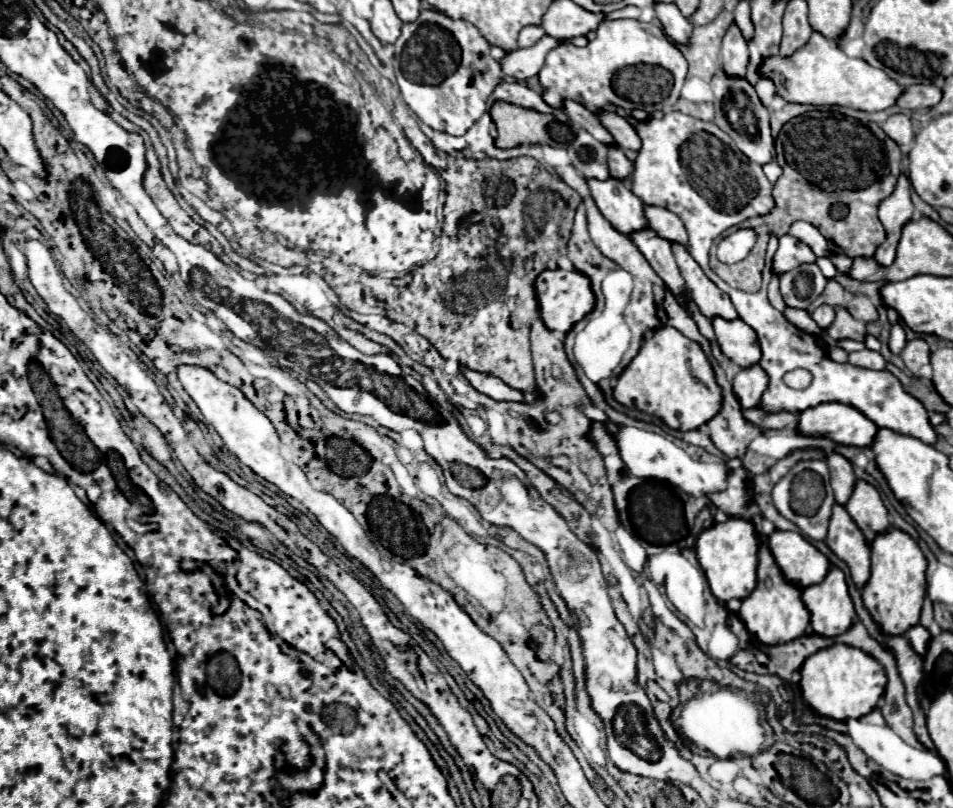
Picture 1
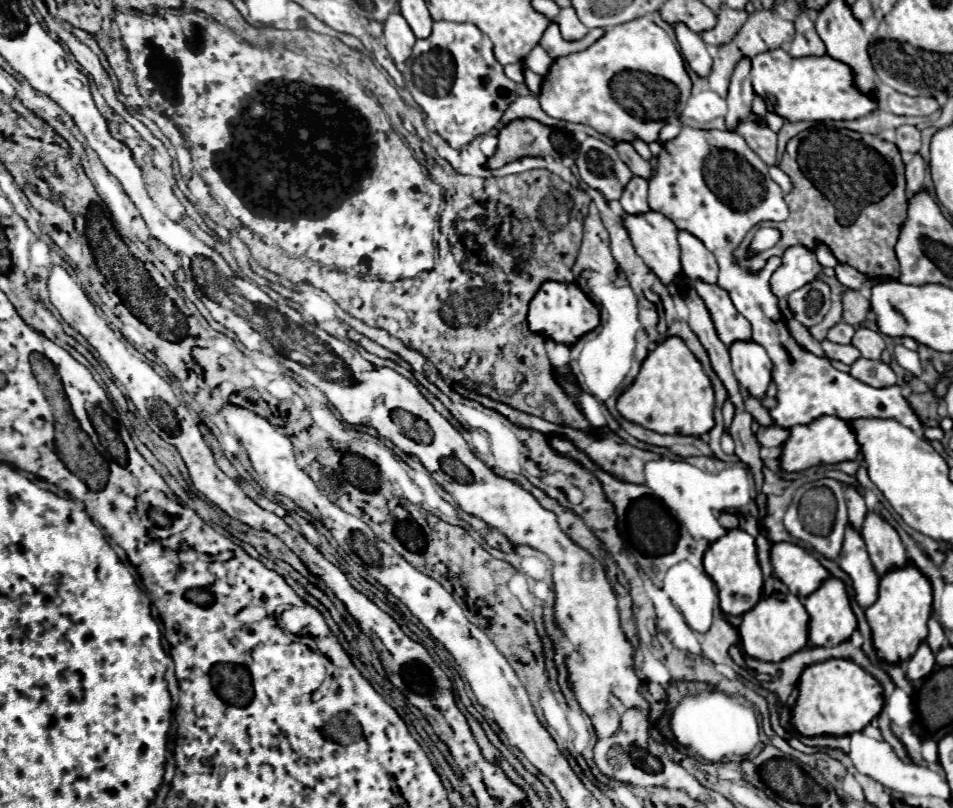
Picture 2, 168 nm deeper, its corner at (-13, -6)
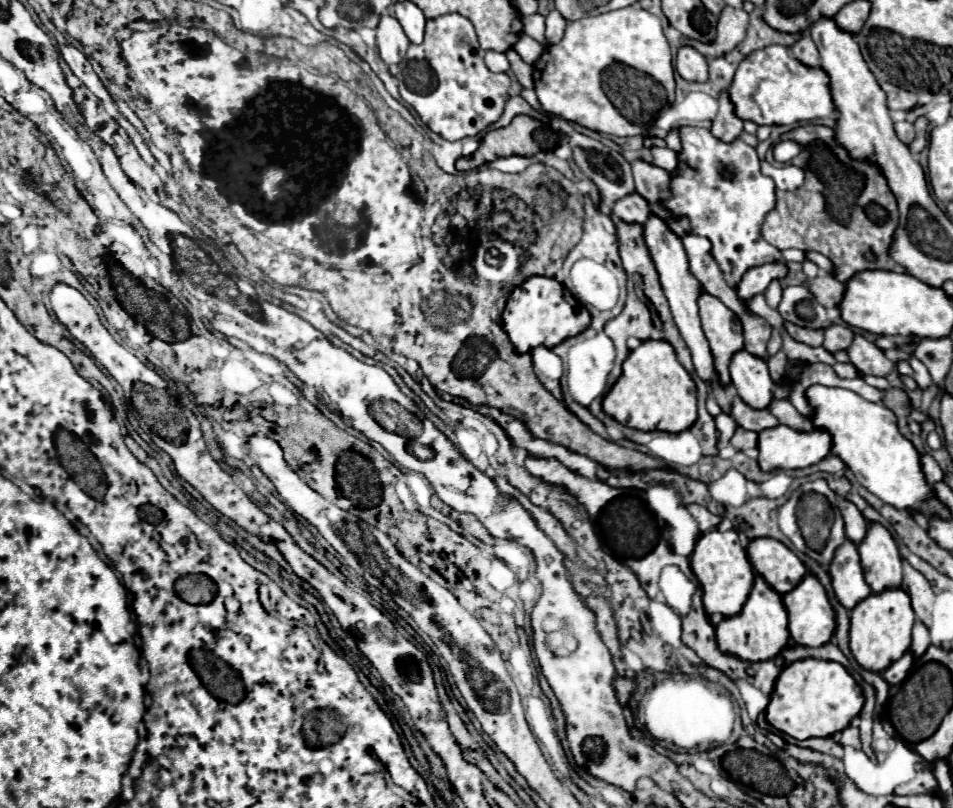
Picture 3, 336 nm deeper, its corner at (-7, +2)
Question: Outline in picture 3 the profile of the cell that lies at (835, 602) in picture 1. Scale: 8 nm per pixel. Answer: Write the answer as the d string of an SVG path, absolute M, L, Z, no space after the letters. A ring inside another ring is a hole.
M808 573L798 587L794 587L790 593L786 593L784 597L784 605L788 611L788 629L790 629L790 637L798 643L798 645L806 645L806 647L818 647L824 645L832 639L834 629L836 629L836 613L830 605L828 593L822 587L822 583Z

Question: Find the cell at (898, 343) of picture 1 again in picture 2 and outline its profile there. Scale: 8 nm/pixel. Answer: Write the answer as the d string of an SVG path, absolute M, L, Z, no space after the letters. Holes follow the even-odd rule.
M898 345L894 349L894 359L898 361L900 367L904 367L906 371L910 371L914 377L922 375L922 365L920 365L920 359L918 359L916 351L910 351L904 345Z

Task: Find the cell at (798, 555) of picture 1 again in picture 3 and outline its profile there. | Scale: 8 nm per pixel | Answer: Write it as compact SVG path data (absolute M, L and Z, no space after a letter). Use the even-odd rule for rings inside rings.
M770 537L752 539L748 545L748 559L766 583L782 595L794 589L808 573L806 565L784 543Z

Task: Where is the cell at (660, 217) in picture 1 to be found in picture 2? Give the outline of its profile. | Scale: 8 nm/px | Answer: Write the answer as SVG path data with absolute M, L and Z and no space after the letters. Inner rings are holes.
M680 233L678 243L682 249L682 267L692 283L716 283L718 263L714 255L704 247L702 241L692 237L690 233Z

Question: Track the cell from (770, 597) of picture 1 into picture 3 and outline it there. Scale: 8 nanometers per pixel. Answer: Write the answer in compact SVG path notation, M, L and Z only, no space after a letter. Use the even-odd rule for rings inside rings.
M756 573L752 593L736 617L726 617L716 625L716 639L722 651L732 653L744 661L768 661L776 657L788 643L788 613L782 603L782 595L776 593L762 575Z

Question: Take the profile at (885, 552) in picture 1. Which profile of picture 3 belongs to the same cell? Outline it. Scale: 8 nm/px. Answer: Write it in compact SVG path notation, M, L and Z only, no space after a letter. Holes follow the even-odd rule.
M904 587L884 589L882 593L872 593L862 599L850 611L850 649L856 661L870 671L880 673L890 667L902 653L910 649L912 643L912 625L914 625L914 609L910 603L910 595Z

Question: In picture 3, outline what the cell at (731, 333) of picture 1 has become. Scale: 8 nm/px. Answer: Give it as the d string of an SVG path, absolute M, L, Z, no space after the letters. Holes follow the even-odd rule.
M740 349L730 359L730 377L738 395L752 409L766 409L772 401L772 379L764 359Z

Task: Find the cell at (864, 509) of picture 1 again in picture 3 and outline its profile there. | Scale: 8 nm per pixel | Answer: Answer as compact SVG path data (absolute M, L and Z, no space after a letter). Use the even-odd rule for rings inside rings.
M870 523L866 537L858 545L866 583L874 593L902 585L902 557L890 531L880 523Z

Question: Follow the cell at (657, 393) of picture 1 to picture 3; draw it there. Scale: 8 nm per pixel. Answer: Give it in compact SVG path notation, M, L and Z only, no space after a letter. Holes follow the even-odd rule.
M642 341L624 361L622 375L604 397L602 407L618 423L642 431L670 431L680 433L694 425L696 413L696 385L690 373L682 367L674 347L668 341Z

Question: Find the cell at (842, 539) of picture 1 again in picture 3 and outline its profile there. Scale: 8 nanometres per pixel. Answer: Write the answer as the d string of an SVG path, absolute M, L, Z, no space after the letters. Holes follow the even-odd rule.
M846 539L836 549L834 559L830 563L830 575L834 593L846 609L852 609L858 601L866 599L872 593L870 585L864 579L858 549L850 539Z

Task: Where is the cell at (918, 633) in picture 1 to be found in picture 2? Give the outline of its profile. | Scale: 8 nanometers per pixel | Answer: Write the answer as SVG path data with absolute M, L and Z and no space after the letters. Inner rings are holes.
M922 643L906 663L906 679L916 685L922 681L922 677L928 677L932 669L934 669L934 653L928 649L926 643Z

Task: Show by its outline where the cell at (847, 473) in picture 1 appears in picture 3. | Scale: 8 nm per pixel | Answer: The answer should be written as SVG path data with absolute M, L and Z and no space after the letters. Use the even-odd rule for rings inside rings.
M844 497L838 499L838 509L842 511L842 517L844 517L846 537L854 543L860 543L862 537L866 535L866 529L868 529L868 521L864 519L862 511L852 501L848 501Z

